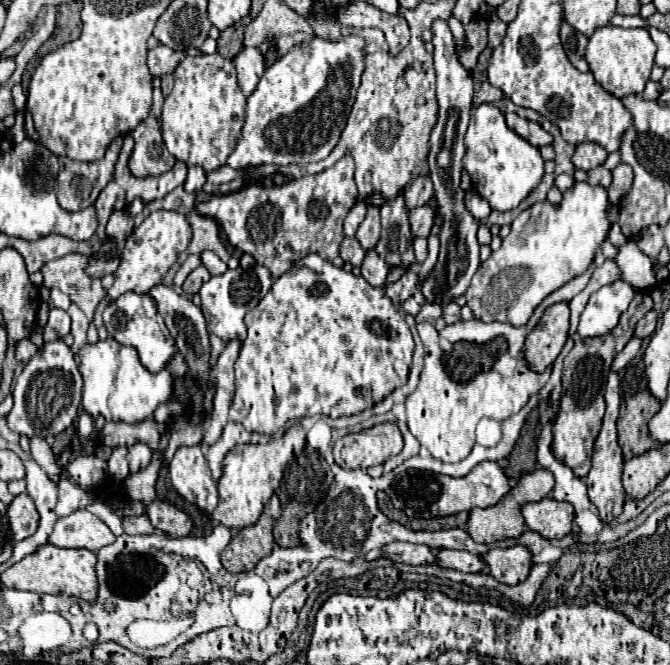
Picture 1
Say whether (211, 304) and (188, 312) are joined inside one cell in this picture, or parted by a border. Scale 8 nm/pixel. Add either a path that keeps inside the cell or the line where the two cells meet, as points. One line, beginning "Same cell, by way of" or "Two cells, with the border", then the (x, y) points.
Two cells, with the border (200, 306), (200, 309), (202, 310), (202, 313), (204, 314), (207, 323), (207, 330), (209, 332)

